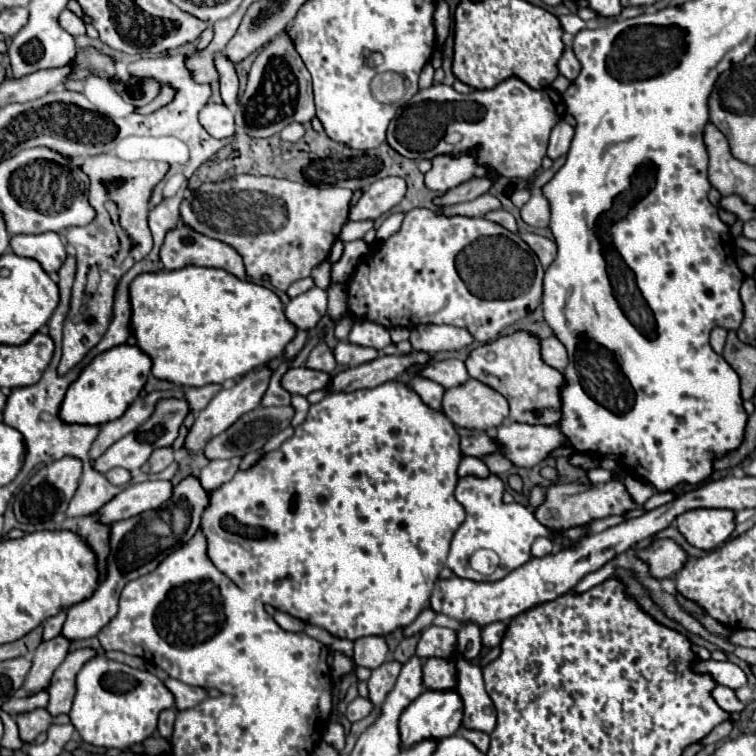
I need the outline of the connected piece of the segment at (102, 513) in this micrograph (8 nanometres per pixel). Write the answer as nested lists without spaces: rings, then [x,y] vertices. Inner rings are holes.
[[[147,480],[141,484],[131,484],[121,494],[117,494],[105,508],[97,512],[99,520],[113,524],[147,510],[155,510],[173,496],[173,484],[167,480]]]

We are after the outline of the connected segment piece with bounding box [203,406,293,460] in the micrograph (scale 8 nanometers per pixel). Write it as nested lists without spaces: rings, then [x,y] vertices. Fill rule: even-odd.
[[[259,406],[251,412],[247,412],[245,416],[241,416],[225,432],[211,438],[205,444],[203,454],[205,454],[207,460],[227,460],[227,458],[235,458],[235,456],[245,456],[247,452],[253,452],[253,450],[261,450],[263,444],[265,444],[265,438],[269,438],[269,436],[281,432],[283,428],[287,428],[291,424],[291,418],[293,418],[293,408],[291,406],[279,406],[279,408]]]

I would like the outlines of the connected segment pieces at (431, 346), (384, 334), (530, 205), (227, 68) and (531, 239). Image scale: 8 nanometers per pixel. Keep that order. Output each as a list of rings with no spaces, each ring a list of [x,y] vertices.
[[[423,324],[411,330],[409,342],[413,350],[419,352],[447,352],[447,350],[461,350],[473,342],[473,336],[457,326],[437,326],[437,324]]]
[[[357,320],[353,324],[353,330],[349,334],[349,342],[359,344],[359,346],[371,346],[375,350],[383,350],[385,346],[393,344],[389,330],[381,324],[369,322],[369,320]]]
[[[535,190],[531,200],[521,208],[521,218],[523,222],[527,222],[529,226],[539,226],[545,228],[549,226],[549,206],[547,206],[547,198],[543,196],[541,190]]]
[[[217,56],[217,70],[221,74],[221,98],[225,106],[231,106],[237,102],[237,90],[239,90],[239,80],[235,74],[235,66],[225,60],[225,56]]]
[[[523,232],[521,238],[523,238],[523,240],[533,248],[533,252],[539,256],[543,268],[547,268],[547,266],[553,262],[553,258],[555,258],[555,254],[557,254],[557,244],[555,244],[553,240],[545,238],[545,236],[529,234],[529,232]]]

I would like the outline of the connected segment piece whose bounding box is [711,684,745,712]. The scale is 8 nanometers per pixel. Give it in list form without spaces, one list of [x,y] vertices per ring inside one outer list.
[[[717,684],[717,686],[711,690],[711,696],[713,696],[715,702],[717,702],[723,710],[727,710],[727,712],[741,712],[741,710],[745,708],[745,704],[737,700],[735,692],[733,692],[731,688],[721,686],[721,684]]]

